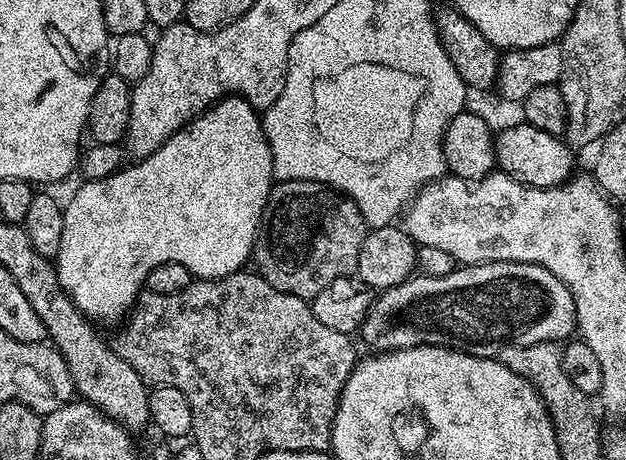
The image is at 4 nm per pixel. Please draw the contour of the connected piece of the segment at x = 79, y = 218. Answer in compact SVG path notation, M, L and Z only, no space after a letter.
M228 95L227 98L219 100L218 103L212 103L192 123L187 123L179 130L174 131L152 155L147 155L141 160L132 162L132 164L132 167L124 166L114 175L104 179L80 182L81 185L76 189L75 196L69 201L66 200L63 209L65 230L61 233L61 249L55 254L53 260L55 272L59 278L59 284L63 286L73 305L83 316L96 324L115 322L118 324L134 307L135 300L144 290L149 273L153 269L157 269L157 265L180 263L185 265L185 269L191 271L192 276L217 279L232 275L235 271L244 270L252 258L255 249L255 237L259 234L259 222L263 220L263 210L267 204L267 198L271 195L271 188L275 179L273 157L263 132L263 120L260 112L251 107L247 99L242 99L239 95Z

